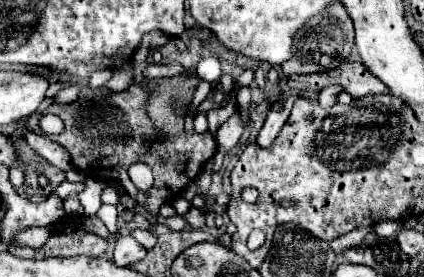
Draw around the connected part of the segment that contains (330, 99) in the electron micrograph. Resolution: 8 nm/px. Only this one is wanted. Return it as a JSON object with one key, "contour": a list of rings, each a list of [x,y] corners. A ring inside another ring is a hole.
{"contour":[[[326,87],[326,89],[322,89],[320,91],[320,95],[318,95],[318,105],[322,105],[322,107],[332,107],[334,103],[336,103],[336,95],[340,93],[340,89],[338,87]]]}

